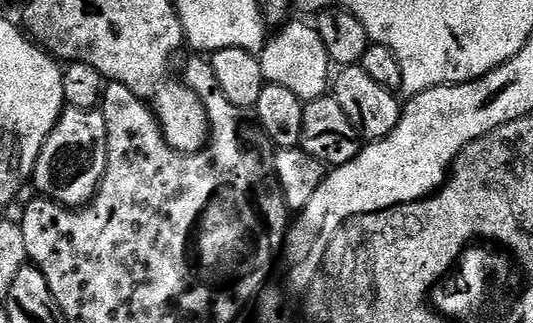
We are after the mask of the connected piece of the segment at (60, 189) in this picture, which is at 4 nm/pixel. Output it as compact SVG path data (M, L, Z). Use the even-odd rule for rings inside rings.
M67 106L59 117L59 122L53 128L53 132L45 140L41 152L35 161L33 186L44 198L52 198L68 208L82 208L94 199L99 191L99 184L105 176L107 167L107 125L102 109L86 110L85 108L73 108Z

